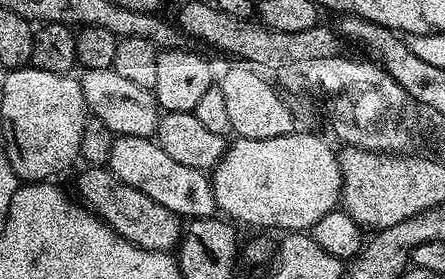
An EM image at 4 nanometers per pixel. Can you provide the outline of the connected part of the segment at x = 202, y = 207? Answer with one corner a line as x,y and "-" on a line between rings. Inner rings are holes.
115,136
111,141
106,167
125,186
141,190
145,198
161,202
165,210
174,216
187,220
200,220
206,216
216,215
215,195
207,172
193,166
181,166
181,162
169,158
165,150
154,139
145,136

